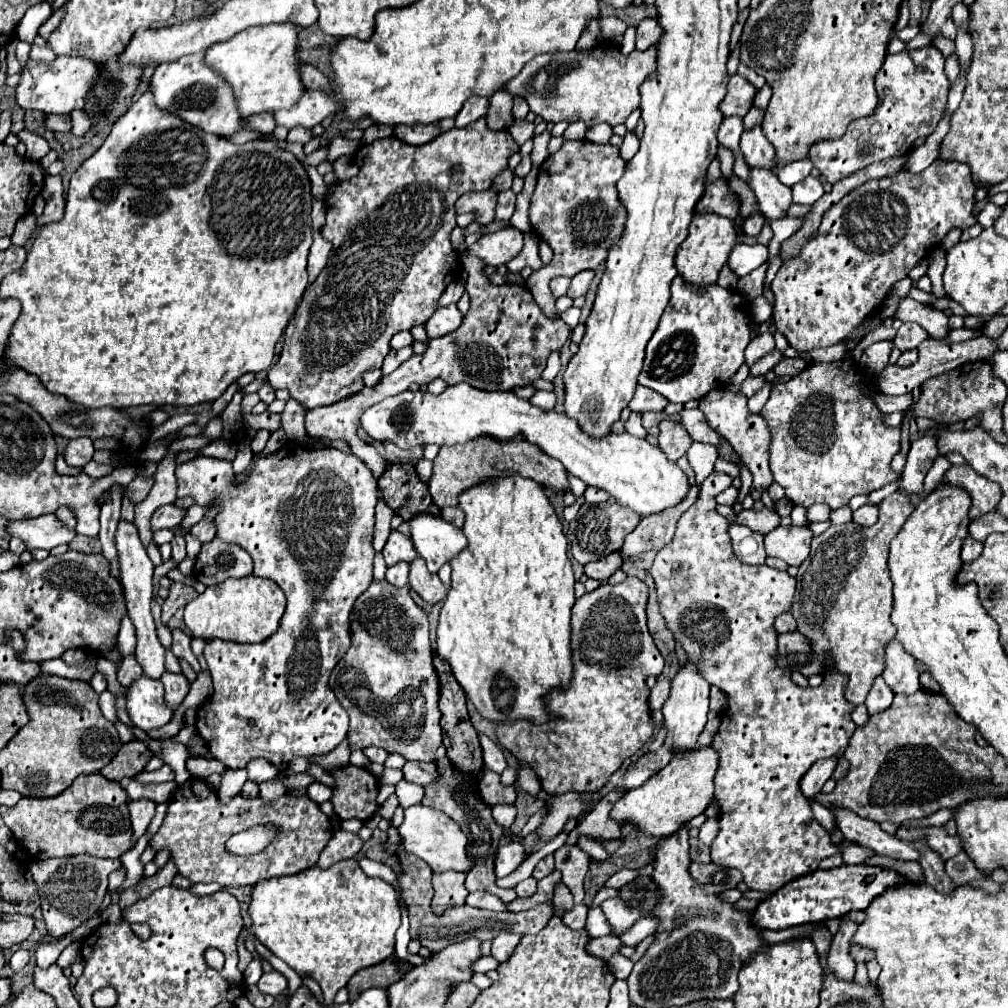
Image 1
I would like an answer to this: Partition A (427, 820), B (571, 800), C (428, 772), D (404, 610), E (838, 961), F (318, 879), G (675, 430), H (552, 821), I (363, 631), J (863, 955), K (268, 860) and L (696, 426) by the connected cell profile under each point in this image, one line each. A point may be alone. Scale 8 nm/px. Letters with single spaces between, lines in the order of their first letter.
A
B H
C
D I
E
F
G
J
K
L

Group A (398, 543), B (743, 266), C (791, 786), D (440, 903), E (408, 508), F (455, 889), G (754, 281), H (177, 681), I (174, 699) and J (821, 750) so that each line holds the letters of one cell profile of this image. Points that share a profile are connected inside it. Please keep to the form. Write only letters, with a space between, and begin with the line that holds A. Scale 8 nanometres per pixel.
A
B
C J
D F
E
G
H I

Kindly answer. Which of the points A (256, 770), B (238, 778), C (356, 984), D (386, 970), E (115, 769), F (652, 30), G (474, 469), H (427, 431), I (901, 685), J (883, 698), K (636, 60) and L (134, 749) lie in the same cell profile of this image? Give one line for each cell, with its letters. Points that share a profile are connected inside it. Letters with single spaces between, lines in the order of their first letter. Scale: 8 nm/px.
A
B
C D
E L
F
G
H
I
J
K

